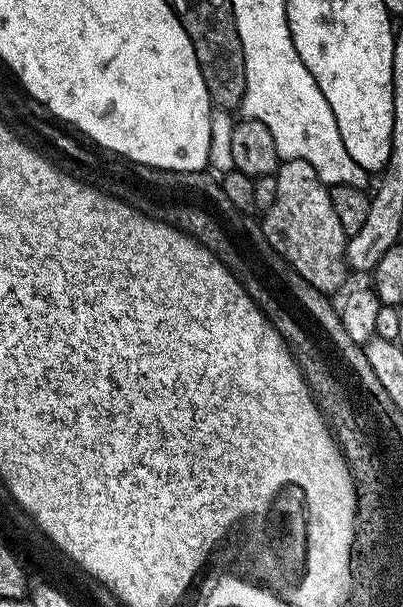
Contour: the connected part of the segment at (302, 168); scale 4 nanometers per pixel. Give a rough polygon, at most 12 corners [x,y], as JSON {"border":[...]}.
{"border":[[282,160],[260,222],[290,269],[344,290],[347,235],[330,186]]}

